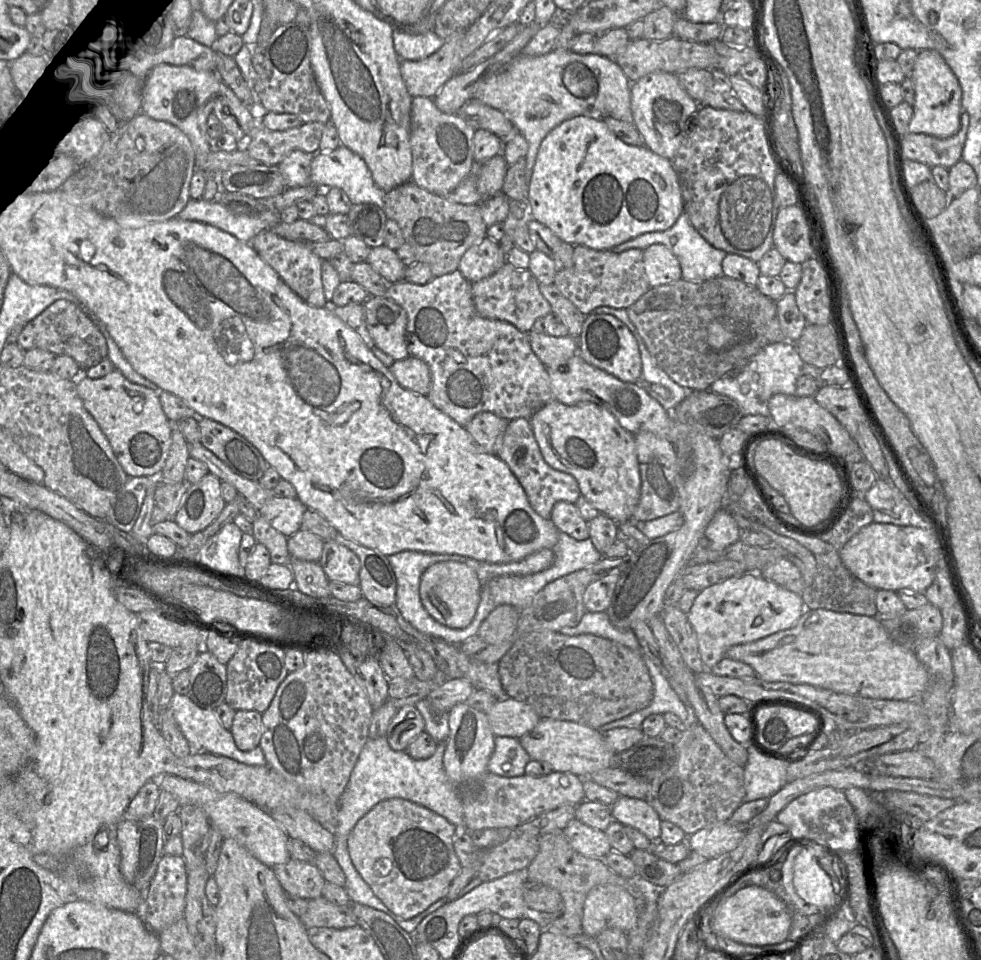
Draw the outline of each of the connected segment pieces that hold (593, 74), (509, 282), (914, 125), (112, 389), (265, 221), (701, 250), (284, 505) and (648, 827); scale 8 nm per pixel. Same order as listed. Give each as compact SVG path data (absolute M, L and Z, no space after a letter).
M553 49L540 56L519 54L502 71L478 82L473 99L505 113L515 129L525 138L528 150L525 177L529 183L539 146L547 134L562 122L577 116L603 118L606 116L633 124L631 82L614 59L598 54L581 55L571 50Z
M506 262L492 275L472 283L472 294L480 316L508 322L528 333L538 318L552 313L551 305L542 295L539 286L540 283L528 269L517 270Z
M921 50L909 78L915 90L913 116L908 125L909 133L924 133L938 138L955 135L960 128L962 90L944 58L935 50Z
M117 369L97 379L80 375L77 392L128 478L158 476L168 457L174 425L166 417L159 395L148 387L129 381Z
M190 199L186 206L177 215L182 220L197 221L217 227L235 236L240 241L249 243L262 230L272 229L280 219L280 211L273 206L269 206L265 211L250 215L235 214L224 204L217 200L206 201L203 199Z
M684 211L671 228L641 234L613 247L610 251L620 253L629 249L644 250L652 244L665 245L677 257L681 266L682 280L700 283L723 275L722 261L728 253L710 245L692 226L688 215Z
M270 493L259 512L272 527L289 538L301 529L306 510L307 507L298 498L277 497Z
M620 796L611 805L613 819L624 826L631 826L653 842L661 835L661 817L645 800Z

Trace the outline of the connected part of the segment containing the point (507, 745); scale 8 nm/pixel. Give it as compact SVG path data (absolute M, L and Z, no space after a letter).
M498 736L495 737L495 749L487 769L501 777L517 777L525 774L525 767L530 761L519 739Z

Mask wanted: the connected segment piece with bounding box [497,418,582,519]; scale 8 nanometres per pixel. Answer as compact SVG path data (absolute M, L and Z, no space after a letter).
M517 418L508 422L497 456L509 466L524 488L531 507L544 519L551 519L552 509L557 502L575 504L582 495L579 484L572 475L552 468L544 460L530 419Z

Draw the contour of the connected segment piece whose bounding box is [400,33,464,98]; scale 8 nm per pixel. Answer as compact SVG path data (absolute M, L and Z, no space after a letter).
M464 33L453 34L438 51L425 59L400 61L402 78L413 98L434 98L450 78L460 73L463 35Z

